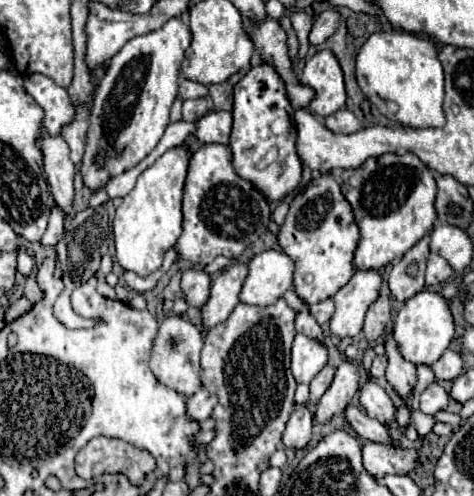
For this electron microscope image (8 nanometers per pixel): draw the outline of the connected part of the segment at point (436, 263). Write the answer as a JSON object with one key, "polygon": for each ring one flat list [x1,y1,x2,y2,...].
{"polygon":[[431,253,427,259,427,271,425,271,425,285,427,287,439,287,443,281,453,277,453,269,447,265,443,257,437,253]]}

